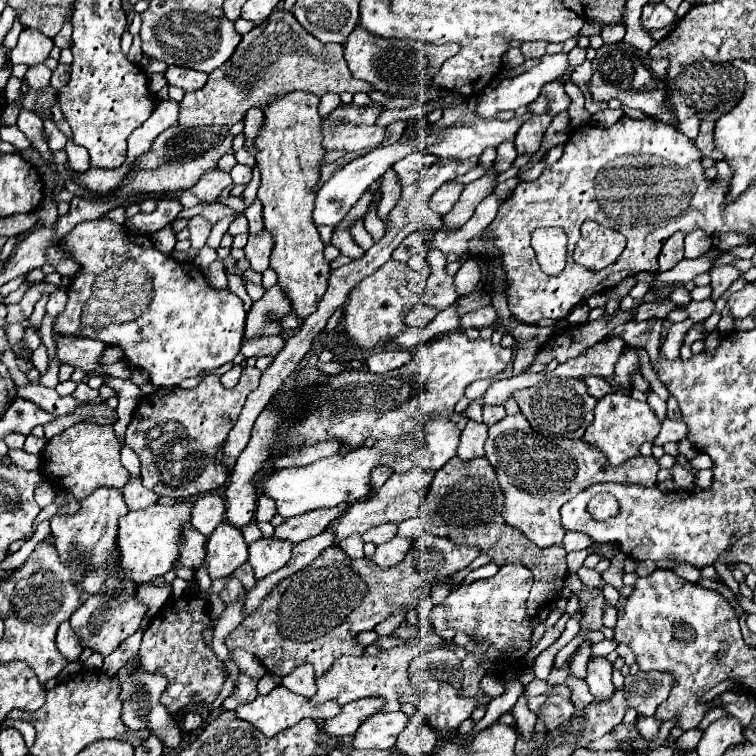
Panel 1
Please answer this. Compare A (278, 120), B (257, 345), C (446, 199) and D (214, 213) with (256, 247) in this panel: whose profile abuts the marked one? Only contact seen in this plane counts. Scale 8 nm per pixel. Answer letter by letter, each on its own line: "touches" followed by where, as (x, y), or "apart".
A: touches (273, 244)
B: apart
C: apart
D: apart

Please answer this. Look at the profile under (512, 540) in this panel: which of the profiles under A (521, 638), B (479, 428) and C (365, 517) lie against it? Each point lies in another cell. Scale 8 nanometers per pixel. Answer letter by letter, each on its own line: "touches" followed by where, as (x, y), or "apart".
A: touches (532, 584)
B: touches (469, 459)
C: touches (430, 484)

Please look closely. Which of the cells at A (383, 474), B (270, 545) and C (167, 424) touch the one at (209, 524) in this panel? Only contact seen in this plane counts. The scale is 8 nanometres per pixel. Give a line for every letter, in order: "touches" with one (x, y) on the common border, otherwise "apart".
A: apart
B: apart
C: touches (201, 494)

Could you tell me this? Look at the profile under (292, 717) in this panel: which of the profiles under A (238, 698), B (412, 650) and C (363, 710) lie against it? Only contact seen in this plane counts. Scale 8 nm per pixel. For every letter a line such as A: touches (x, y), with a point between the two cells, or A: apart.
A: touches (246, 703)
B: touches (325, 701)
C: touches (334, 716)

